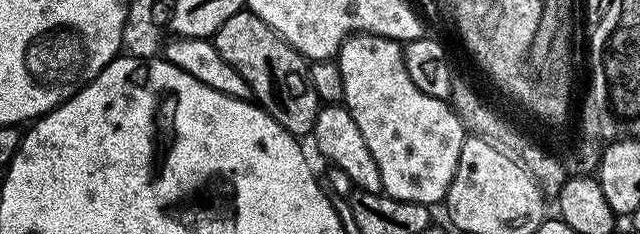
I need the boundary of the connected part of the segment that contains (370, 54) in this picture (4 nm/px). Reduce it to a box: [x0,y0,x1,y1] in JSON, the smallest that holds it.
[335,33,467,205]

